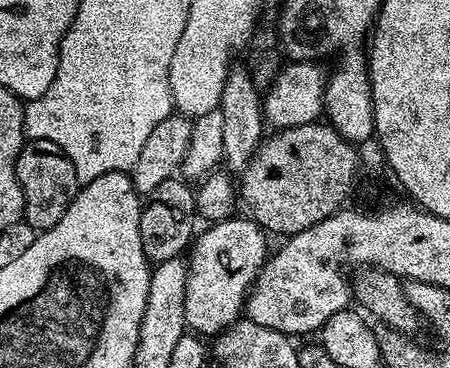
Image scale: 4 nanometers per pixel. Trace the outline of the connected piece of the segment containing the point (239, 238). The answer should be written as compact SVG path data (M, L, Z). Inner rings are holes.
M217 220L195 237L186 256L188 277L184 295L184 323L193 333L215 338L241 319L252 283L270 255L266 233L255 220Z

